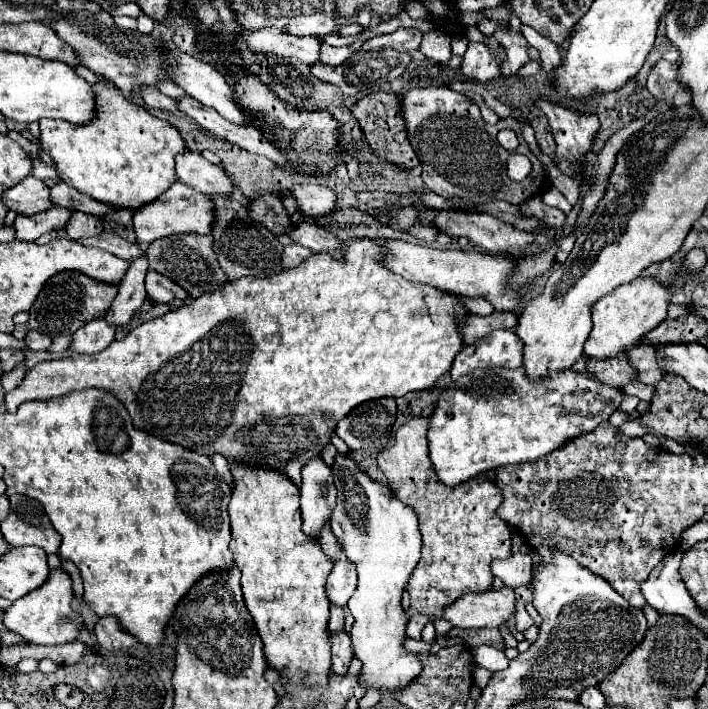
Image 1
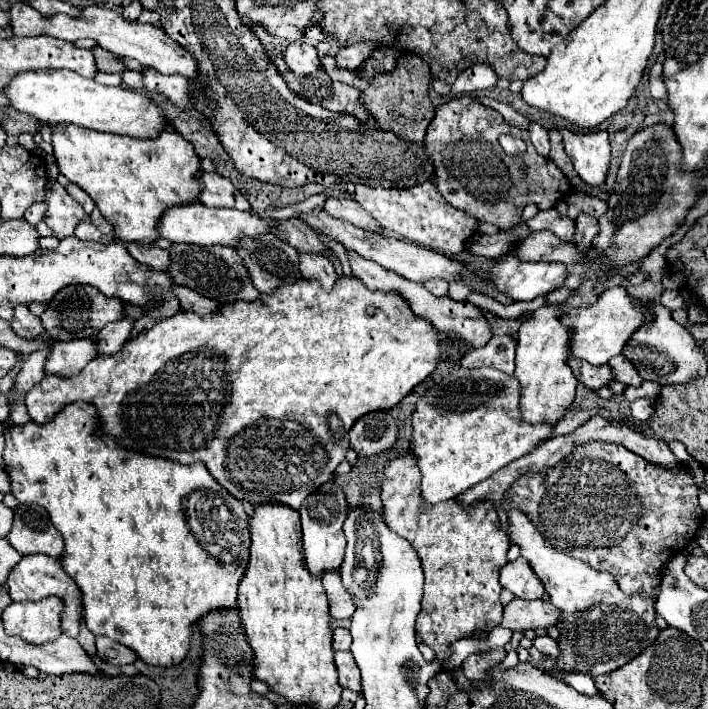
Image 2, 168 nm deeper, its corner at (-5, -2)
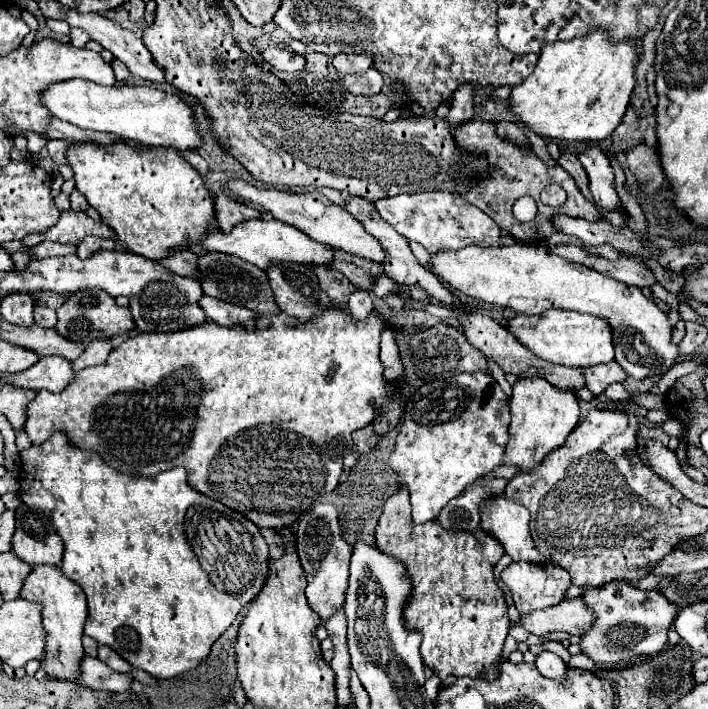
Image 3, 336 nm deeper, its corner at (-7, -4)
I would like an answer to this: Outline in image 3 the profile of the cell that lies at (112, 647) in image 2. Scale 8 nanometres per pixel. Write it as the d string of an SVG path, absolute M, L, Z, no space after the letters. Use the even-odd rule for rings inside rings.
M100 647L100 649L98 649L98 659L104 661L104 663L106 663L108 667L112 667L114 671L122 671L122 673L132 671L132 665L128 665L128 661L124 661L116 651L112 651L112 649L108 649L108 647Z

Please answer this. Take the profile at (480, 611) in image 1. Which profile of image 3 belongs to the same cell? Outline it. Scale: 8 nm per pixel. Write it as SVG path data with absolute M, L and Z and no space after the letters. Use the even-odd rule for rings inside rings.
M578 597L578 599L564 599L554 607L530 613L528 617L522 617L518 625L538 637L552 631L566 631L570 635L580 637L594 625L594 621L596 613L586 607L582 597Z

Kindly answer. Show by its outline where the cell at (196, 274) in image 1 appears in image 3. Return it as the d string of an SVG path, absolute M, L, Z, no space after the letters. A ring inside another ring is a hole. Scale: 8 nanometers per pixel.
M208 253L208 255L202 255L198 259L198 269L202 275L200 283L202 283L202 289L206 295L234 303L234 305L240 305L240 307L246 307L246 309L252 309L260 315L272 315L272 313L280 311L280 307L274 301L274 293L270 289L268 275L260 267L246 263L234 255Z

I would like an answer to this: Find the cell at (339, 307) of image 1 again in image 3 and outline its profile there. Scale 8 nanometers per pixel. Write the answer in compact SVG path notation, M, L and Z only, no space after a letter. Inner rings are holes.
M338 307L324 311L320 315L320 323L318 321L310 321L310 323L294 321L294 323L296 325L268 327L264 321L260 321L256 325L258 329L244 331L244 327L240 325L220 327L210 321L208 325L196 325L196 329L184 329L180 333L150 333L150 335L138 333L136 337L126 339L118 349L110 353L110 363L102 363L78 371L62 393L38 391L34 401L28 405L28 421L24 425L24 431L28 433L34 445L42 445L52 435L52 431L66 433L74 447L98 453L108 467L124 475L150 477L172 467L184 467L188 471L188 483L198 493L216 499L226 507L242 513L260 529L290 527L298 521L300 515L304 515L310 509L310 505L320 495L326 495L336 489L342 473L342 459L352 451L352 431L366 427L374 419L374 407L370 407L370 401L374 401L380 407L384 401L392 397L392 393L386 391L382 379L384 367L380 363L378 351L380 351L380 331L384 329L384 321L382 317L376 317L376 311L372 311L366 321L356 321L348 309Z

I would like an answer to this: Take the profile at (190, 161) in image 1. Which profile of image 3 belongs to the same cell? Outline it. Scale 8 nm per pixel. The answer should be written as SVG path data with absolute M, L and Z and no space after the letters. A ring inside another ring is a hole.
M218 195L216 197L216 215L218 215L218 225L224 233L230 233L240 221L248 221L248 219L256 219L260 217L260 211L236 203L232 199L228 199L226 195Z

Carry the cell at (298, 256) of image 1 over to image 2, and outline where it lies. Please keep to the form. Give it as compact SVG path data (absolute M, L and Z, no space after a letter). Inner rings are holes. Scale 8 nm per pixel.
M300 253L298 257L300 257L300 273L304 279L316 279L324 289L332 289L338 275L324 255Z

